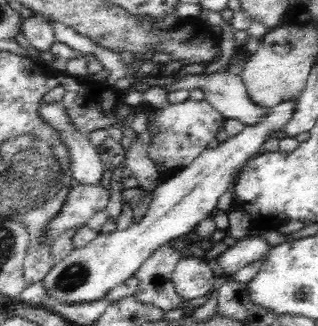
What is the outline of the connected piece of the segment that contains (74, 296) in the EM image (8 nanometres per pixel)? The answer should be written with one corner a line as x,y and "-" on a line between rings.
299,95
271,107
267,116
261,118
261,122
253,126
244,126
239,134
229,136
216,148
204,150
189,163
189,166
168,175
152,191
153,198
146,215
138,223
133,223
124,230
101,232
89,244
74,248
69,256
57,262
43,278
49,295
67,305
88,304
103,299
111,288
134,276
143,261
159,246
195,230
201,220
210,216
221,196
233,185
234,175
240,166
248,158
261,153
266,138
274,130
282,130
289,122
295,112

